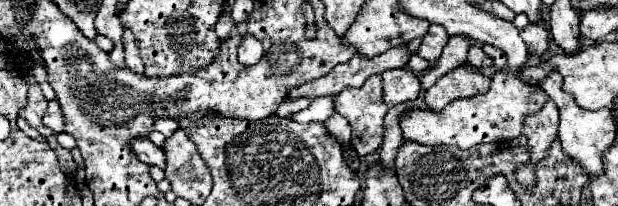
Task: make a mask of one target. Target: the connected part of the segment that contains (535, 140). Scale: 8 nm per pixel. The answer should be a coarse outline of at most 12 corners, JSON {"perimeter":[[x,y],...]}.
{"perimeter":[[548,101],[524,121],[530,161],[540,161],[558,133],[558,109]]}

